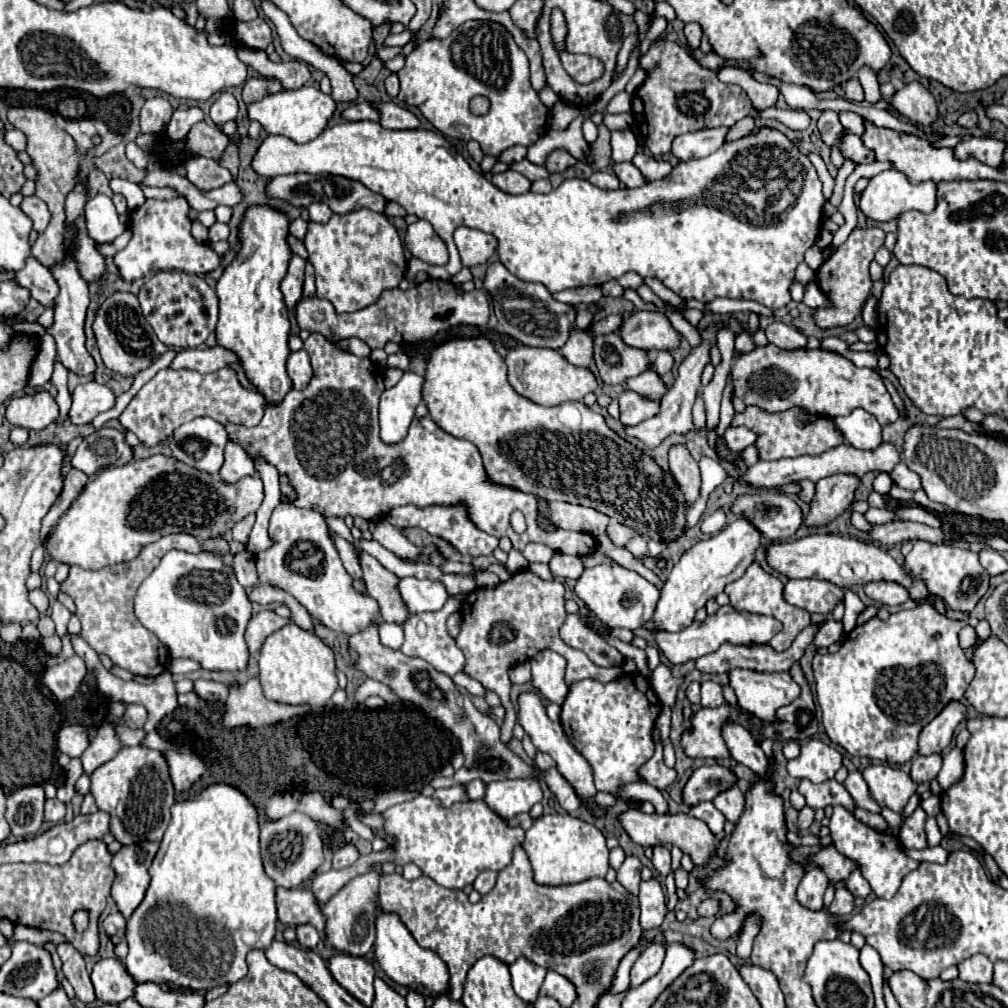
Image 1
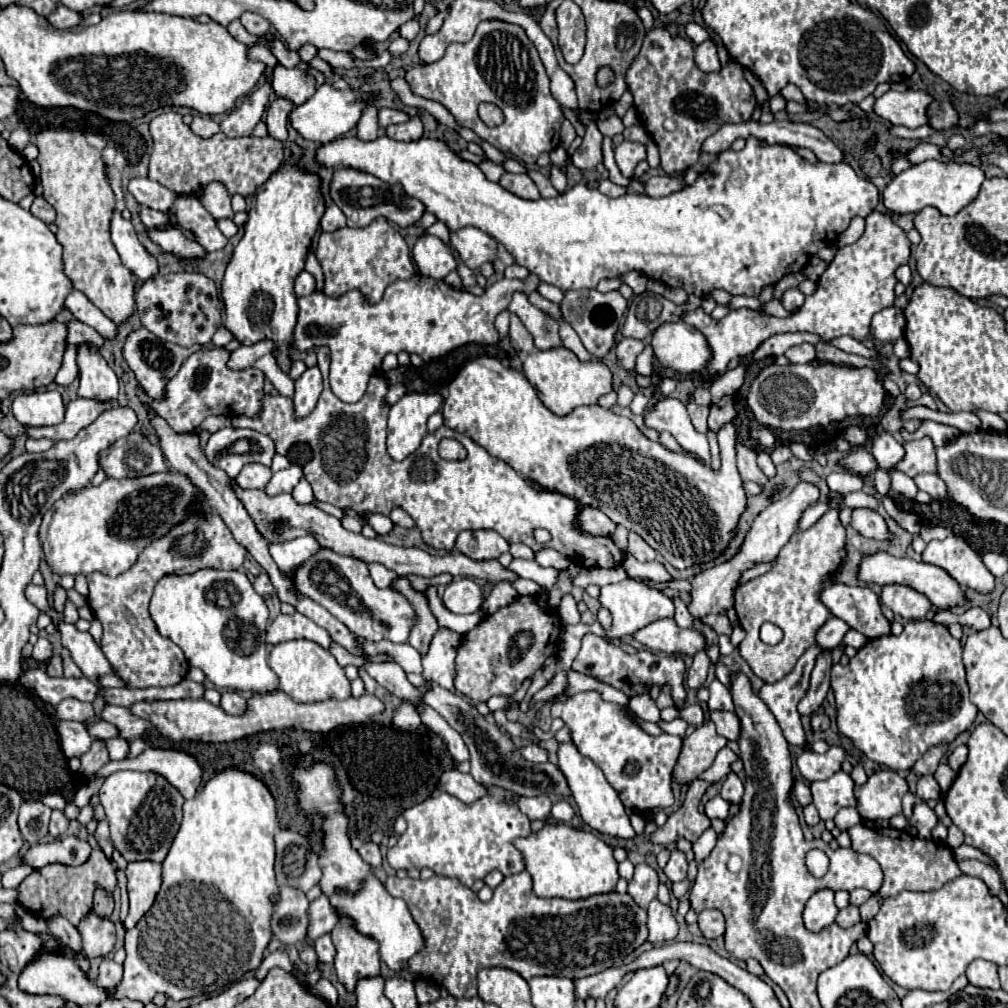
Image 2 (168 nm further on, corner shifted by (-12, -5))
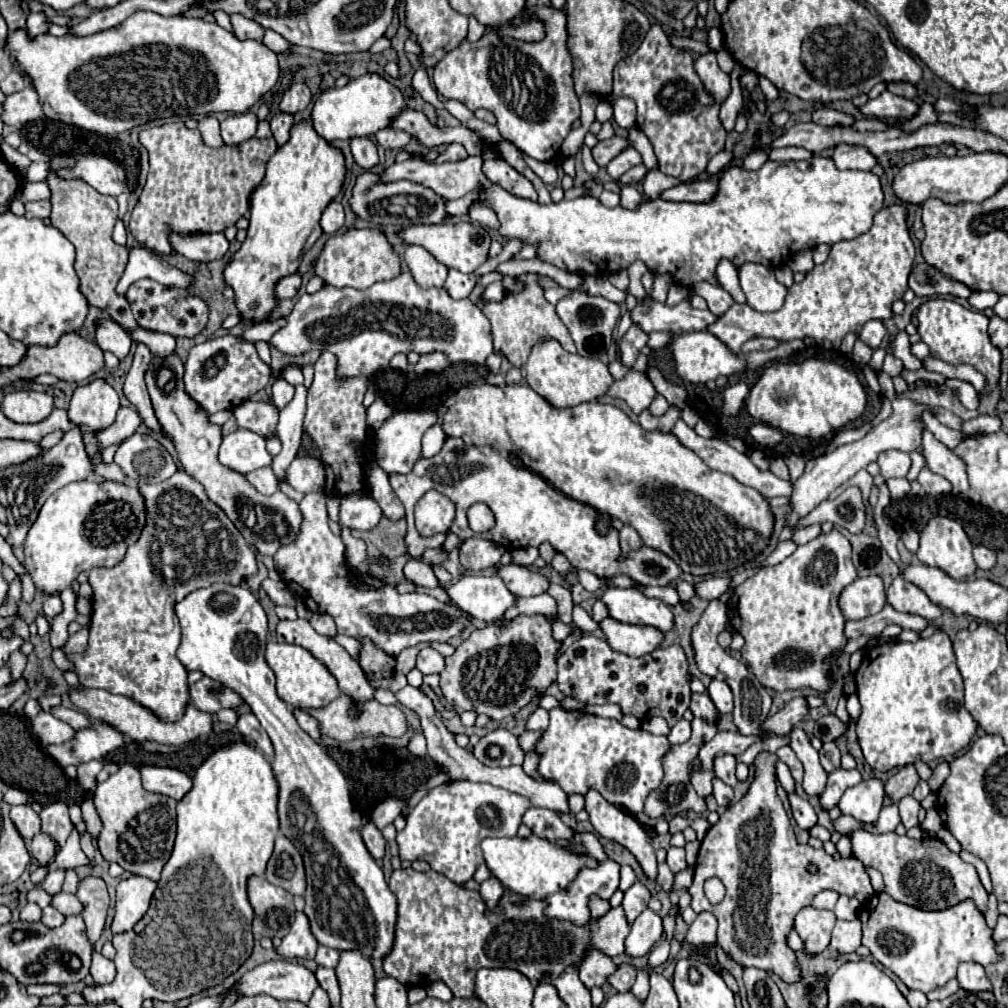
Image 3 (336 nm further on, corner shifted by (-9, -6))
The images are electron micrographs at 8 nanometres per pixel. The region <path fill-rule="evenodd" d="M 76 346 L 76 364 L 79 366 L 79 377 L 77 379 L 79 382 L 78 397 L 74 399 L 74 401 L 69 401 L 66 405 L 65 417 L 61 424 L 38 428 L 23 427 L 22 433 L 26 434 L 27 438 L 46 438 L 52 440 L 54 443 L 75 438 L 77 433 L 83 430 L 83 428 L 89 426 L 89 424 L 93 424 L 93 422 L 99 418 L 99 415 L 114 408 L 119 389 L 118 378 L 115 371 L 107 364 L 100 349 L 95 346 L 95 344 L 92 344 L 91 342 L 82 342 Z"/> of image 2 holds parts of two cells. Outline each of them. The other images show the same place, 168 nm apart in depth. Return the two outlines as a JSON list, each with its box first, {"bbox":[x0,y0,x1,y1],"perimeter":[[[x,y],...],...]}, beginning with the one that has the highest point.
[{"bbox":[76,342,119,402],"perimeter":[[[82,342],[76,346],[78,397],[115,402],[119,389],[118,378],[100,349],[91,342]]]},{"bbox":[22,397,114,443],"perimeter":[[[77,397],[66,405],[65,417],[61,424],[38,428],[23,427],[22,433],[26,434],[27,438],[46,438],[54,443],[69,440],[75,438],[83,428],[93,424],[103,412],[114,408],[114,405],[114,401]]]}]

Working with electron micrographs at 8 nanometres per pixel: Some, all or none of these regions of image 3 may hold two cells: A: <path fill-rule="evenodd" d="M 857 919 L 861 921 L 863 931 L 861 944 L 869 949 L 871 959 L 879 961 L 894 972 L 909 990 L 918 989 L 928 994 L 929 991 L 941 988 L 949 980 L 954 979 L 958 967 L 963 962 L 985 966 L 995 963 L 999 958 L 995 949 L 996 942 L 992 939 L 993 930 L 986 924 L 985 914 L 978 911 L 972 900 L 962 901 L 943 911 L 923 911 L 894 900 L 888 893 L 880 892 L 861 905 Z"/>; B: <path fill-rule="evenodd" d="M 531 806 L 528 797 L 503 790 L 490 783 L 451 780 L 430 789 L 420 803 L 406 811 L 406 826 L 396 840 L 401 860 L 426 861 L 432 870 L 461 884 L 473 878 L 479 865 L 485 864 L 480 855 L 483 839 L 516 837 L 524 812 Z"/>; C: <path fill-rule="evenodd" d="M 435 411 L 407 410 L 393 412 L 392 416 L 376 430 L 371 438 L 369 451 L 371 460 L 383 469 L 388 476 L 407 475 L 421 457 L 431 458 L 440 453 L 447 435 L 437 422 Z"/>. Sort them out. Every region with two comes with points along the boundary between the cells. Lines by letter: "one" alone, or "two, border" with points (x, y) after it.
A: one
B: one
C: two, border (436, 421), (422, 436), (422, 456)

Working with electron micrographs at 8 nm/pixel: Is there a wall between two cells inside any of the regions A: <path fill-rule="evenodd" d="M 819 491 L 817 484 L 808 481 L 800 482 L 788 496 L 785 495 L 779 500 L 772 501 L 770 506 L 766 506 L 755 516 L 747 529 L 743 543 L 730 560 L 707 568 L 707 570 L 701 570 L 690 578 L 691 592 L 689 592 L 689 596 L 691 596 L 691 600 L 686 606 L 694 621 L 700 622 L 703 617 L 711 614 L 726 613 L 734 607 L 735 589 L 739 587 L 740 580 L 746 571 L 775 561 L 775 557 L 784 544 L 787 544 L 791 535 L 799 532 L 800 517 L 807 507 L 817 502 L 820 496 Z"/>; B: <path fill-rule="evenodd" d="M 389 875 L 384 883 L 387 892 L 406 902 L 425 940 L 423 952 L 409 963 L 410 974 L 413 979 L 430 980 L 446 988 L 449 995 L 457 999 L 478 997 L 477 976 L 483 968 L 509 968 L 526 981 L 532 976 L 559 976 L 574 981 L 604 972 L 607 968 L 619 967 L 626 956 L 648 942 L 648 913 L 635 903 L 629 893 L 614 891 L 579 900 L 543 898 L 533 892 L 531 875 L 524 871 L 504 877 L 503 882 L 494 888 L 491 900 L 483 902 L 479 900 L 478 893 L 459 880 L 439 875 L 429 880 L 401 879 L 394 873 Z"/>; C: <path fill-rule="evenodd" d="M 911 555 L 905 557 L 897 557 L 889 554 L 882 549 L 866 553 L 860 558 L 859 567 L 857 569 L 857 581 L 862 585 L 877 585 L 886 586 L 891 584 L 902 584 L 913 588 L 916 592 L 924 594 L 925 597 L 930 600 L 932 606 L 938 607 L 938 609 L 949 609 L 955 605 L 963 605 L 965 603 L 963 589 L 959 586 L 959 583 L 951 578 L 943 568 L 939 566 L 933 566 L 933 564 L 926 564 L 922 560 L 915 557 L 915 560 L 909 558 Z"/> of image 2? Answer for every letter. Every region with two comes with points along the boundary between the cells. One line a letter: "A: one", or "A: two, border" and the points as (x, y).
A: one
B: one
C: one

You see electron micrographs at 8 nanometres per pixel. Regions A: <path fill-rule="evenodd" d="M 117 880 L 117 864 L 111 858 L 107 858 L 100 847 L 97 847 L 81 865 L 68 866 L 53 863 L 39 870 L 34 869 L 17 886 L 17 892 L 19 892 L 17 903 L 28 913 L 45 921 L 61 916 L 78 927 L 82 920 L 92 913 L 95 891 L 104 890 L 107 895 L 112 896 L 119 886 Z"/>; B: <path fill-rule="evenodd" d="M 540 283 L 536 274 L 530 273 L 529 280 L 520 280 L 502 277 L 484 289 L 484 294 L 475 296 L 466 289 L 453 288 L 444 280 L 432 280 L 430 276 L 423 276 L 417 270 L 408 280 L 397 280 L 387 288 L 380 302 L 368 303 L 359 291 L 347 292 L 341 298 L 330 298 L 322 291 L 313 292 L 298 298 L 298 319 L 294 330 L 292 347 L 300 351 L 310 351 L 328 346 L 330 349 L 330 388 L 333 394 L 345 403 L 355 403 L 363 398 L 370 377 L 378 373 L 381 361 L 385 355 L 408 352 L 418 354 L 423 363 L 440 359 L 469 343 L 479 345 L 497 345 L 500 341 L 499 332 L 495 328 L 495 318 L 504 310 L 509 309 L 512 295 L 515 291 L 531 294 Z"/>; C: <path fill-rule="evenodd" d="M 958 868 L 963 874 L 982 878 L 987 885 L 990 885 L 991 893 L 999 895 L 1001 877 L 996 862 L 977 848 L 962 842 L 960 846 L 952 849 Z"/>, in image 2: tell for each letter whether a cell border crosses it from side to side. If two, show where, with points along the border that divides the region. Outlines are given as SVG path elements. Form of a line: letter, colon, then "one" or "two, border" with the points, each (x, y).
A: one
B: one
C: two, border (956, 862), (963, 858), (976, 858), (984, 863), (988, 863), (997, 872)

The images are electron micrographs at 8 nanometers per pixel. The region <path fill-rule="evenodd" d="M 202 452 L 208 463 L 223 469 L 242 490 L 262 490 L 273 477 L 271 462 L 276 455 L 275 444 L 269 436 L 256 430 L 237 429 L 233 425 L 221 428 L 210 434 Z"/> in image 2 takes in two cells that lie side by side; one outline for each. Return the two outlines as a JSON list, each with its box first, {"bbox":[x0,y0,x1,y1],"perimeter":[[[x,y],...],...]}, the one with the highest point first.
[{"bbox":[202,425,276,479],"perimeter":[[[229,425],[212,432],[202,452],[208,463],[223,469],[234,479],[248,463],[271,467],[276,448],[273,440],[266,434]]]},{"bbox":[233,463,273,490],"perimeter":[[[248,463],[243,466],[233,482],[242,490],[262,490],[273,477],[273,473],[271,467],[258,463]]]}]

